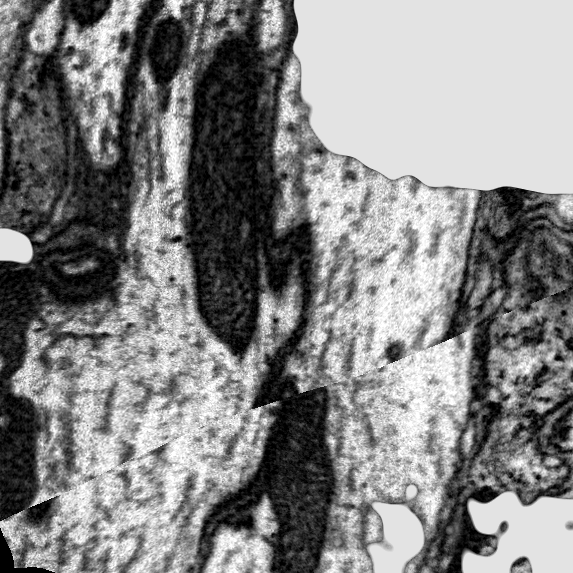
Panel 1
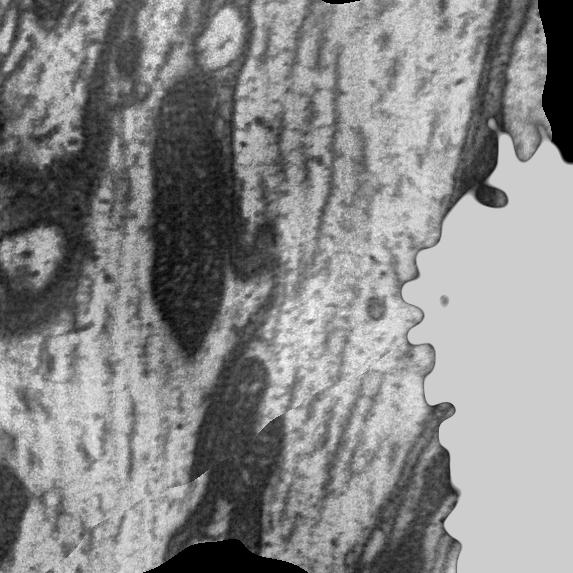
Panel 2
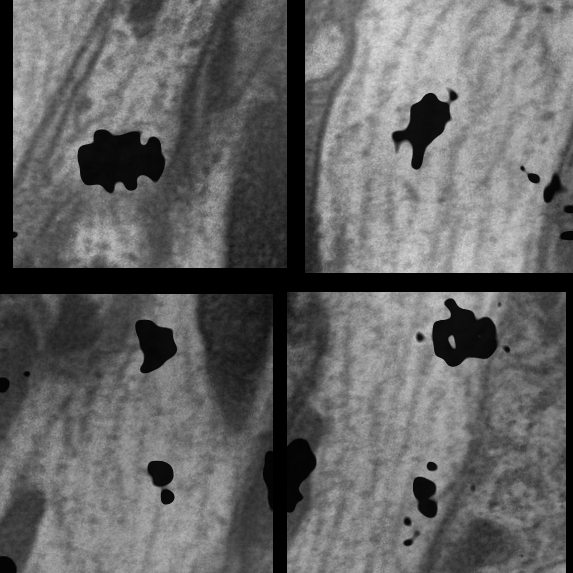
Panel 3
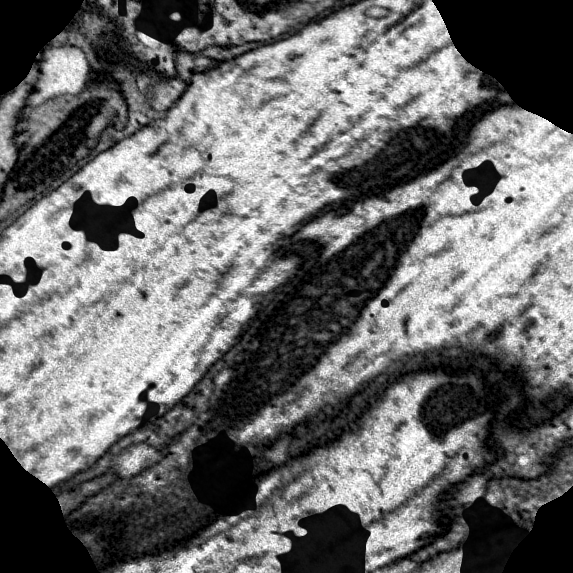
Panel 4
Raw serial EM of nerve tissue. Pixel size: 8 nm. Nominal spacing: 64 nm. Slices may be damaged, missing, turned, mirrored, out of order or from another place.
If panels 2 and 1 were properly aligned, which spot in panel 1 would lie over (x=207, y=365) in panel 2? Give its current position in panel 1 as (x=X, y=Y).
(x=253, y=392)

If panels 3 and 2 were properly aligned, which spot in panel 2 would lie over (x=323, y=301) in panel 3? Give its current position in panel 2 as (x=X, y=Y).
(x=272, y=262)

